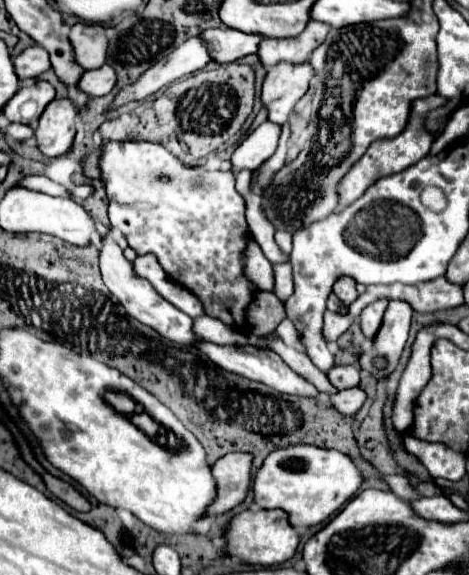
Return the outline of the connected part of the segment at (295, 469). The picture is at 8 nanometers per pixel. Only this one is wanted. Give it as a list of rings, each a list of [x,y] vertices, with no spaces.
[[[297,444],[281,450],[273,450],[257,470],[253,478],[253,502],[259,508],[281,508],[289,514],[289,524],[299,526],[317,526],[325,522],[331,514],[347,503],[358,491],[363,478],[353,460],[334,449],[317,448],[307,444]]]

